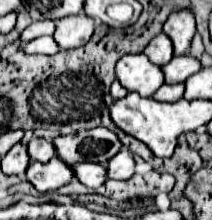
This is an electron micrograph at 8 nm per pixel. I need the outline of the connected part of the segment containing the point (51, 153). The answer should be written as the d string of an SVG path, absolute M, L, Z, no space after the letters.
M32 138L30 144L28 144L28 154L32 160L38 160L38 162L48 162L50 158L56 156L56 148L52 142L44 140L44 138Z

